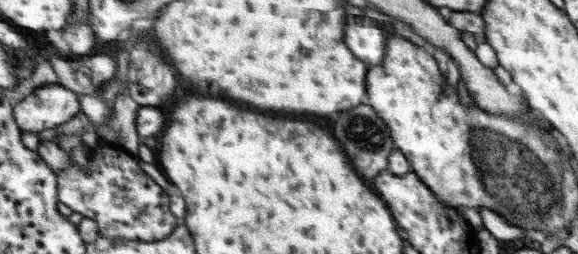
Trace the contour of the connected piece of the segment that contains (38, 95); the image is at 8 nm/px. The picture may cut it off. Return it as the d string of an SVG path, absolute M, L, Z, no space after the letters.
M63 82L43 85L16 103L20 128L24 132L44 132L68 123L82 113L81 95Z

